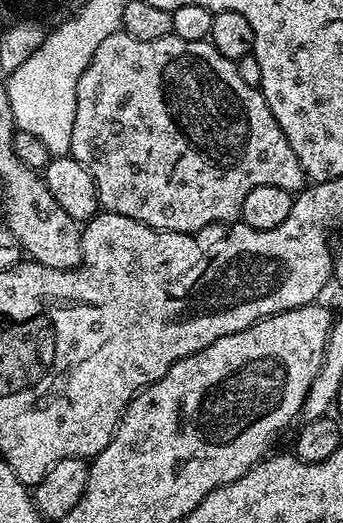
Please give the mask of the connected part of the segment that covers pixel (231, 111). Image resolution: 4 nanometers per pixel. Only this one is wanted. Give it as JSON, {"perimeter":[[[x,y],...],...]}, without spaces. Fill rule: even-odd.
{"perimeter":[[[122,30],[110,34],[78,78],[70,146],[70,155],[90,170],[103,211],[134,218],[162,232],[200,234],[211,224],[235,221],[246,194],[257,186],[282,186],[296,194],[306,184],[302,162],[290,150],[266,98],[259,88],[246,86],[238,78],[235,63],[218,54],[208,40],[186,42],[171,35],[158,42],[138,42]]]}

